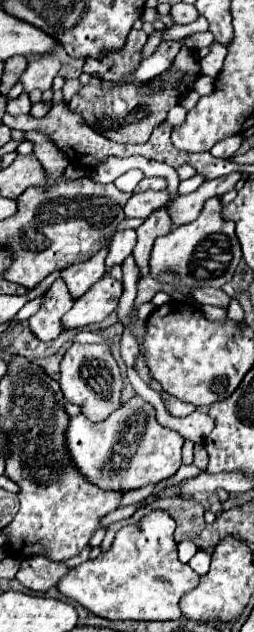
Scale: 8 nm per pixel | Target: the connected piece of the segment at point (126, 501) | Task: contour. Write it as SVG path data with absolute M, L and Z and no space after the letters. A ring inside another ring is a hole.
M164 479L155 485L149 484L141 489L125 493L124 496L122 497L122 504L120 505L120 507L127 506L127 505L144 500L157 485L161 484L162 482L166 482L166 481L167 479Z

